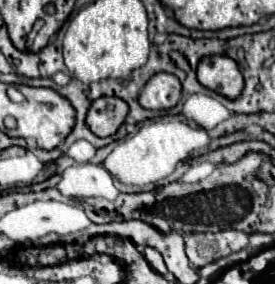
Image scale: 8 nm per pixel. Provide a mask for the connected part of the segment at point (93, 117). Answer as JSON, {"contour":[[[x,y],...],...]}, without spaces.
{"contour":[[[100,97],[92,101],[86,123],[94,135],[110,137],[124,123],[126,115],[128,115],[128,103],[124,103],[120,97]]]}

